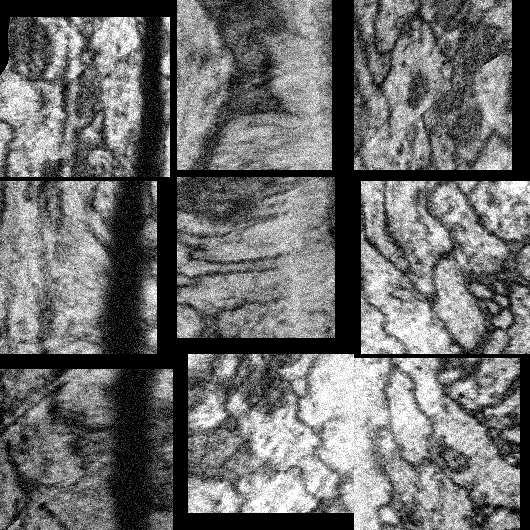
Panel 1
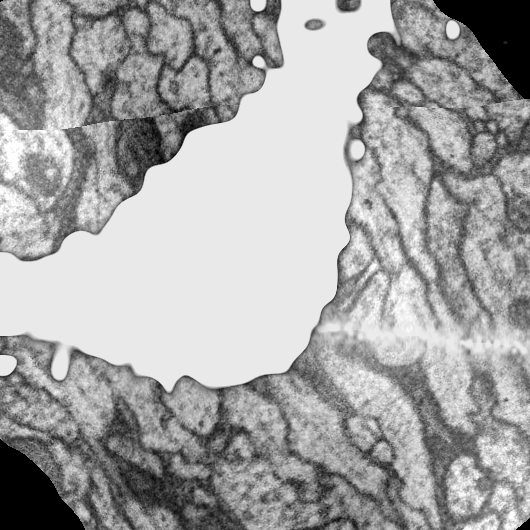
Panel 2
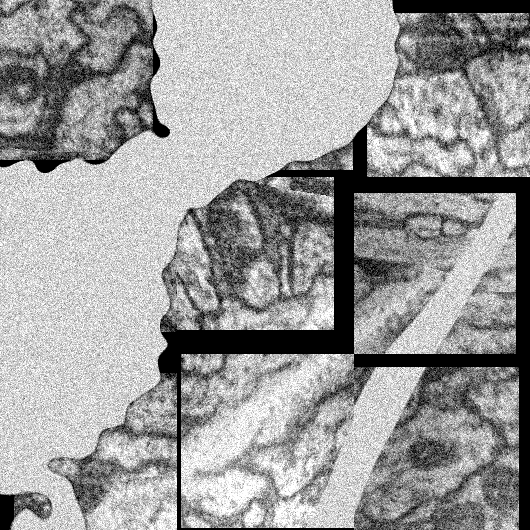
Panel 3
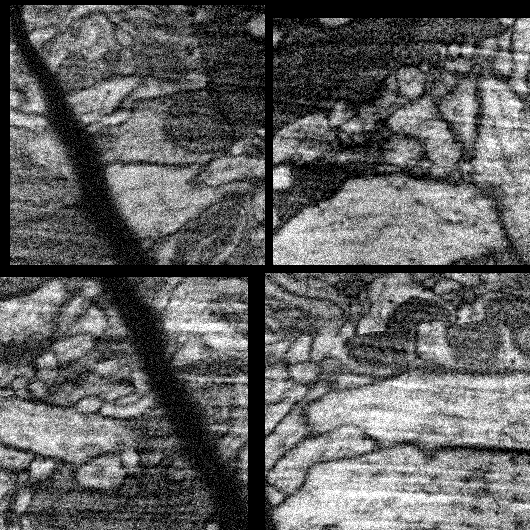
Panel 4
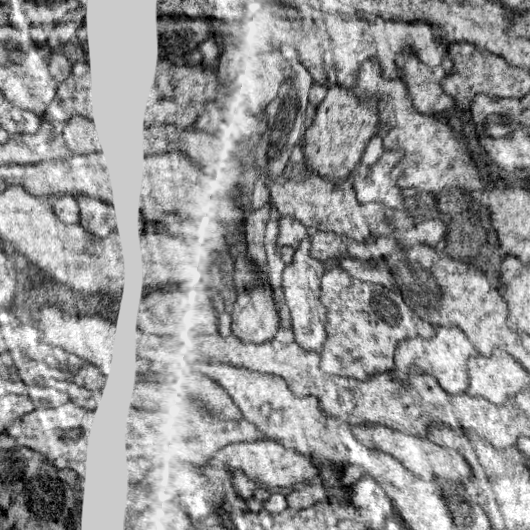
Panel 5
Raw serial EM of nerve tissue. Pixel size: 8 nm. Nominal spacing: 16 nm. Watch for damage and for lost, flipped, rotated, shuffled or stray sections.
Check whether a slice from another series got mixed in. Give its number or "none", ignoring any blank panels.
4

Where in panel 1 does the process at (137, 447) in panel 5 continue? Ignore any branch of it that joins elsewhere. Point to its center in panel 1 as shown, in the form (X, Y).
(395, 144)

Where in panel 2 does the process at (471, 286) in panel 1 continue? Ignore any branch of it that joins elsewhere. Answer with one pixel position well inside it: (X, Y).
(484, 143)

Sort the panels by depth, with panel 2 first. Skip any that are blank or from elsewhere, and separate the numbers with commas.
2, 3, 5, 1

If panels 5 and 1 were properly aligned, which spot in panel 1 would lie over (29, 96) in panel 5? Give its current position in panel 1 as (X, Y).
(126, 31)

